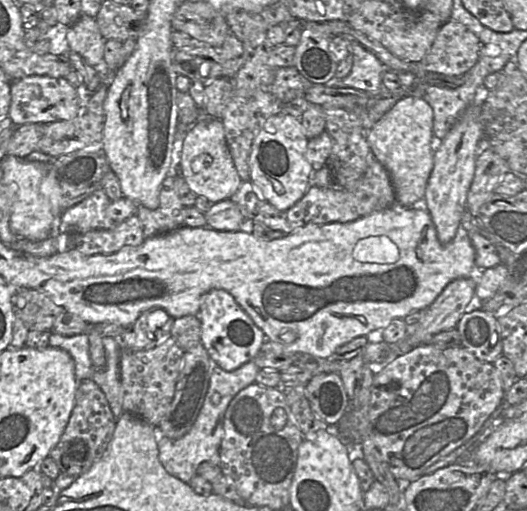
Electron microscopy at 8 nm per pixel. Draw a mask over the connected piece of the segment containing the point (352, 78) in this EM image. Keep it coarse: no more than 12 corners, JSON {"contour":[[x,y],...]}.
{"contour":[[357,40],[352,69],[325,85],[381,90],[385,66]]}

